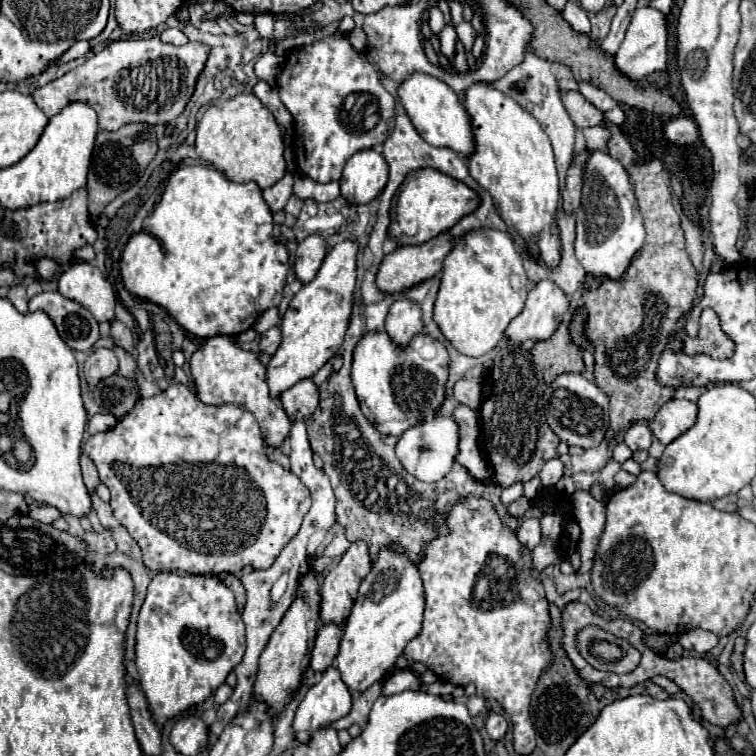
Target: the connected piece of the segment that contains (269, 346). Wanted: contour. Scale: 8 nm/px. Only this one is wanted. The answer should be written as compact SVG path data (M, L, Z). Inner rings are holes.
M271 327L267 333L261 335L259 339L259 349L267 355L273 355L275 349L279 349L279 341L281 341L281 329L279 327Z

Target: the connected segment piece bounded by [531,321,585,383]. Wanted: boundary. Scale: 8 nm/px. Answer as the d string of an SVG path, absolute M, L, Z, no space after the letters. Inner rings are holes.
M567 321L559 323L557 331L549 339L537 341L531 353L547 383L551 383L561 373L583 373L585 369L579 347L569 337Z

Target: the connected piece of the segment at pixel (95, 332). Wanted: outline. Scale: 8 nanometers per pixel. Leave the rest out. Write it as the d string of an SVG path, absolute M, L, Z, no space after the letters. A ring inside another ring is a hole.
M57 291L39 293L29 301L29 311L45 311L55 323L59 337L75 351L91 351L99 339L99 323L89 309Z

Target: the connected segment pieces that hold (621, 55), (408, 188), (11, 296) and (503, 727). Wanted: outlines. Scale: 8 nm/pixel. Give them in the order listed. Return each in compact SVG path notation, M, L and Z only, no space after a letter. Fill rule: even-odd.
M641 7L635 11L629 29L625 33L625 39L615 53L615 65L617 69L627 75L633 81L641 81L653 71L663 71L667 67L667 21L665 13L653 9L653 7Z
M431 167L417 169L405 177L397 193L395 205L391 209L389 235L401 245L419 245L437 237L443 231L449 231L465 215L473 213L479 205L481 205L481 199L477 191L469 189L461 181L447 177L445 173L439 173L437 169L431 169Z
M23 283L13 285L7 293L7 299L17 307L17 311L27 313L27 287Z
M491 713L489 719L487 719L487 733L493 741L501 741L507 733L509 725L507 725L507 719L503 715L497 715L497 713Z

